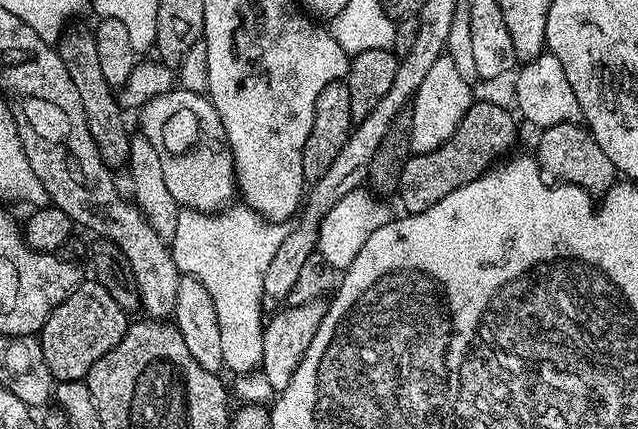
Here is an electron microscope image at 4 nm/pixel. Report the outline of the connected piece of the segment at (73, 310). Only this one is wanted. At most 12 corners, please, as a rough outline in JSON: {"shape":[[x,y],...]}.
{"shape":[[94,278],[46,318],[53,381],[84,380],[129,313]]}

